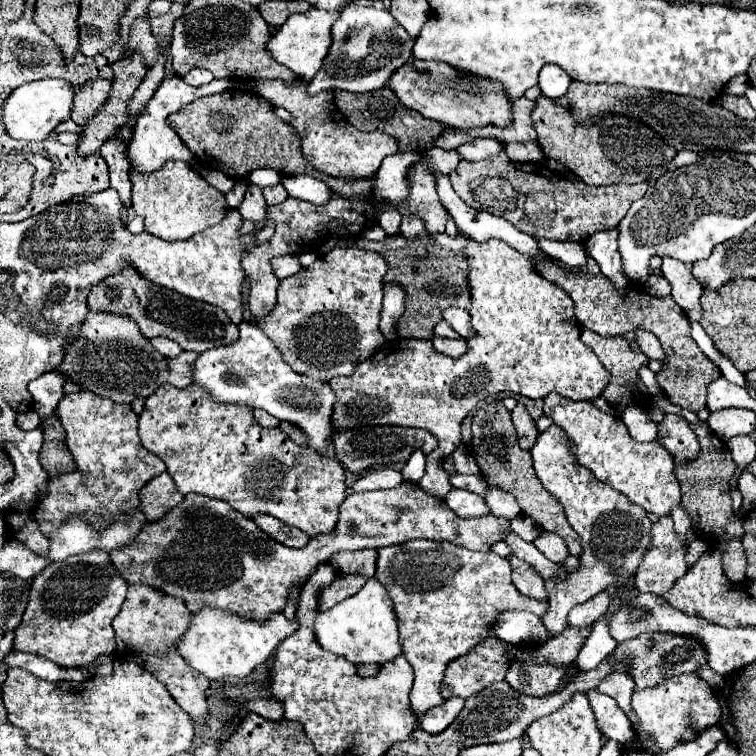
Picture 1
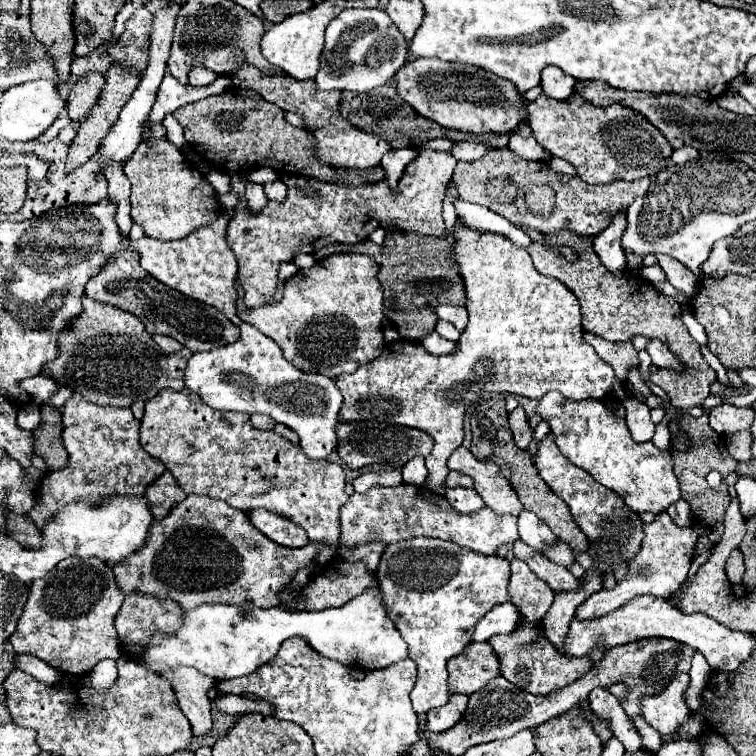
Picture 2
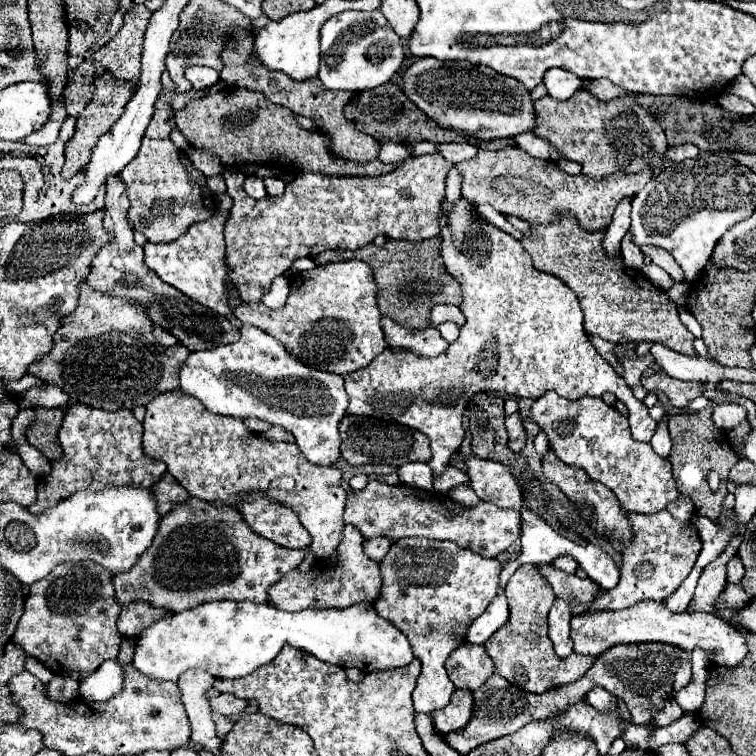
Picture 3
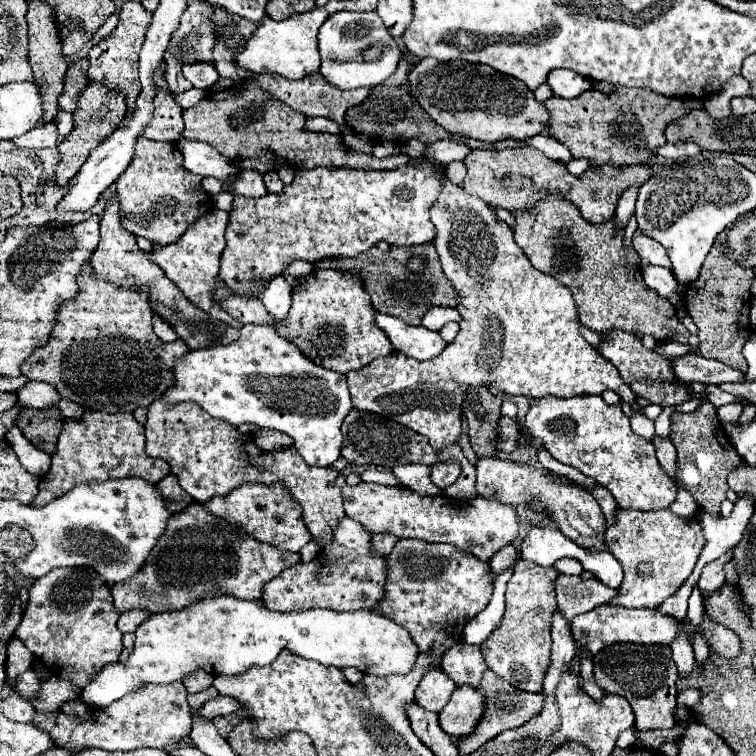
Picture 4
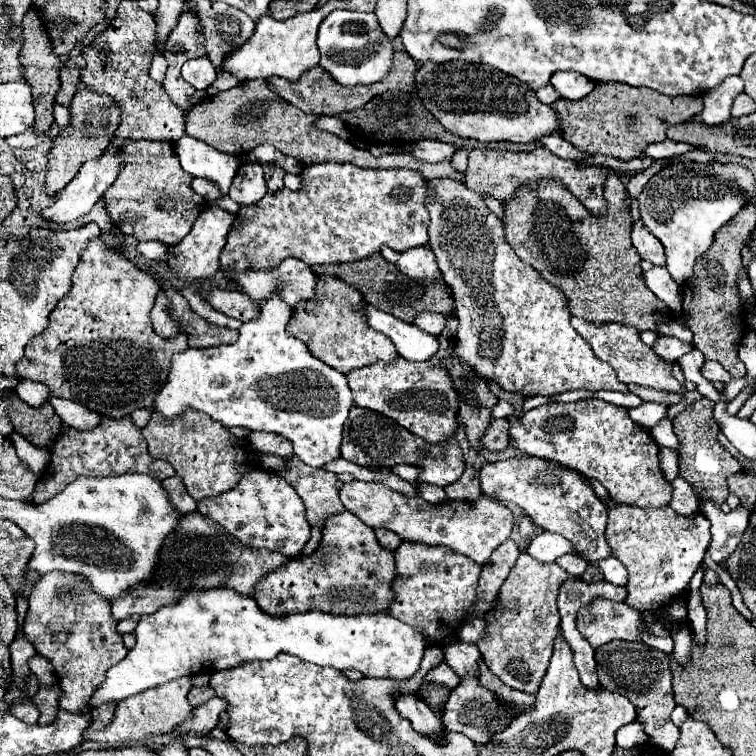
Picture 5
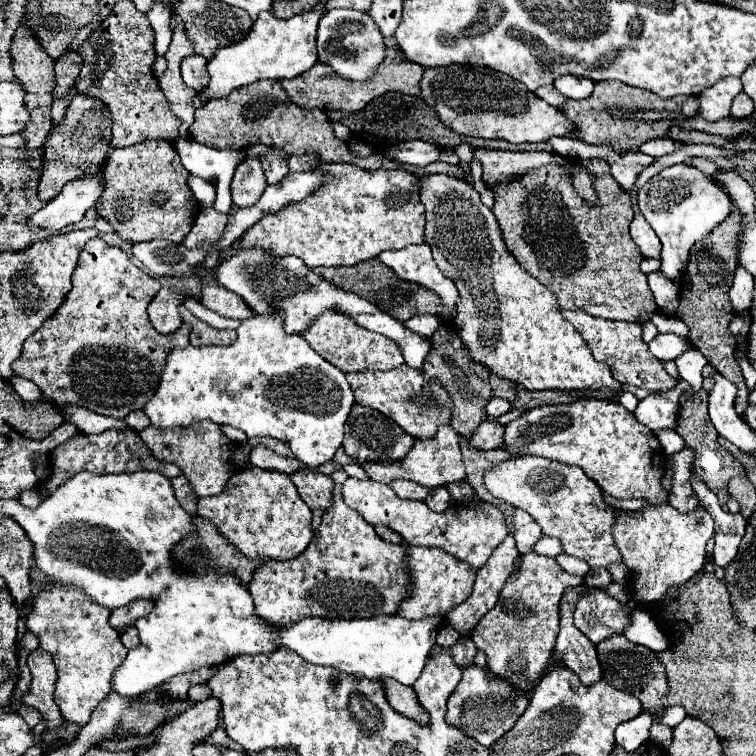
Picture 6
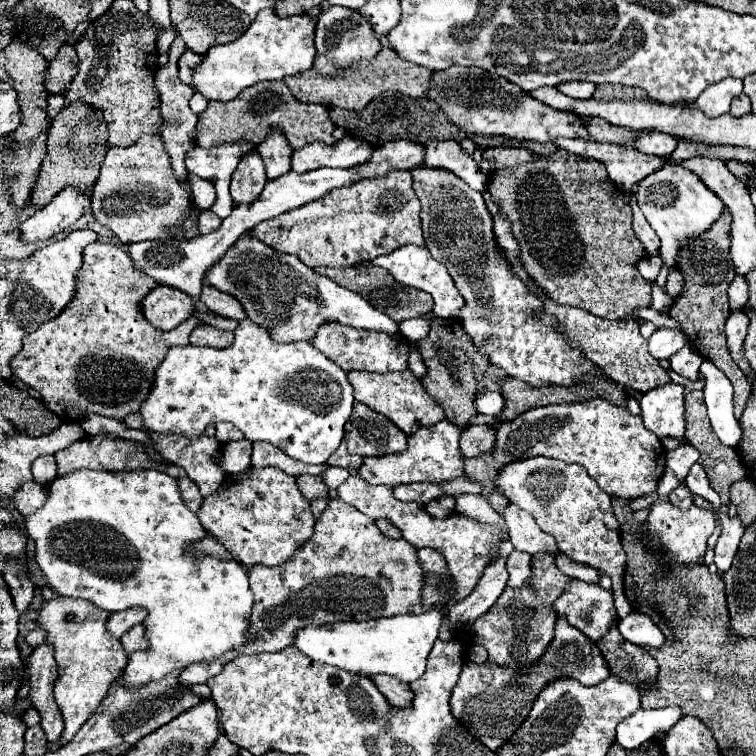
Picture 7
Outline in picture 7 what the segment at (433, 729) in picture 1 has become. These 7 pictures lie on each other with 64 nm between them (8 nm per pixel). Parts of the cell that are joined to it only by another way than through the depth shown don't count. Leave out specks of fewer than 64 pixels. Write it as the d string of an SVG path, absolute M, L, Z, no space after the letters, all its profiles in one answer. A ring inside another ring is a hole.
M558 618L554 640L548 644L544 656L540 656L536 664L514 670L508 666L498 666L494 662L466 662L454 686L450 706L452 714L468 728L468 732L492 752L496 752L512 738L516 728L522 726L540 690L546 688L550 682L560 678L574 678L584 686L596 686L608 676L610 670L596 642L588 640L588 636L584 636L580 630L572 628L564 618Z

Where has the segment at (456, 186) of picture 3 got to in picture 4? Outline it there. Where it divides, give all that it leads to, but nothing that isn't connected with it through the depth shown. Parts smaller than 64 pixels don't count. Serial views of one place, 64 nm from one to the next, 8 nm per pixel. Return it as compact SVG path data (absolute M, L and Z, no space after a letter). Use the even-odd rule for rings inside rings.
M456 160L456 162L448 164L448 176L446 176L446 178L448 178L452 184L460 186L462 180L464 180L464 176L466 176L466 166L464 166L462 160Z

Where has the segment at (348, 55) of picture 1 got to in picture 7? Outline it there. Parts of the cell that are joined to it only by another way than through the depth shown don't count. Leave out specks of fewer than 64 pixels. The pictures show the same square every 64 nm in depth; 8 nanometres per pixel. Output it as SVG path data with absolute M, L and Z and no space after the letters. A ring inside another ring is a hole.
M324 6L318 22L316 22L316 32L314 32L314 42L316 42L316 50L322 56L332 56L332 60L336 60L336 64L344 66L356 60L372 60L376 56L376 52L380 52L380 42L374 36L372 28L368 22L364 22L364 18L356 12L350 12L348 8L342 6Z

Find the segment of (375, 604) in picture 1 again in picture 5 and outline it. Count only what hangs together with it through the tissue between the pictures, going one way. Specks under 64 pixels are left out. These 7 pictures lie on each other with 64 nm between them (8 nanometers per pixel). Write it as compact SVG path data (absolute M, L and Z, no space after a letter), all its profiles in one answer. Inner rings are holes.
M228 586L222 588L190 588L176 604L162 606L152 616L142 616L134 631L136 633L136 646L126 654L126 658L112 666L106 672L104 684L92 696L92 704L98 706L108 700L124 700L128 696L140 694L148 688L156 688L166 684L168 680L176 680L180 676L196 674L196 672L218 672L224 668L234 668L244 660L272 660L278 652L294 654L306 662L318 666L330 666L336 670L358 670L368 678L392 678L392 680L410 680L422 662L424 650L428 646L424 634L418 630L414 632L412 626L392 618L390 614L360 614L360 616L336 616L326 612L304 612L274 618L264 614L256 600L244 596Z

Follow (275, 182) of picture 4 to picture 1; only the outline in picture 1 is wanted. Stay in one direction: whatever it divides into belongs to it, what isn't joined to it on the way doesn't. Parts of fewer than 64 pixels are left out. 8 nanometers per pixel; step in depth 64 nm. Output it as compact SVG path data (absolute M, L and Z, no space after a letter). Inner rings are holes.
M276 184L276 186L270 186L270 188L264 188L264 198L268 204L280 204L282 200L288 198L288 192L282 184Z

